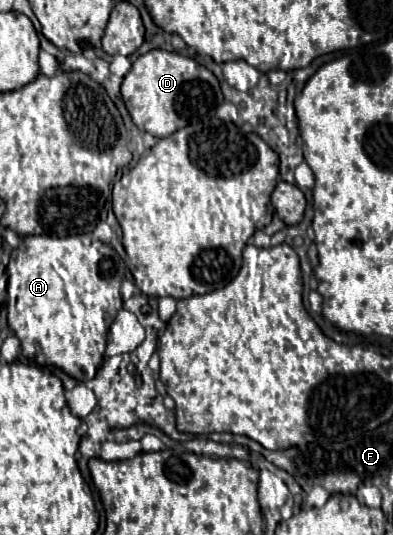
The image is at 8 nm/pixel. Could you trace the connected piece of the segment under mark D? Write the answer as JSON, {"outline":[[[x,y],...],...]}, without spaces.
{"outline":[[[151,49],[139,55],[121,83],[121,97],[133,123],[155,137],[169,137],[177,129],[213,117],[223,103],[223,93],[217,77],[195,59],[175,51]]]}

